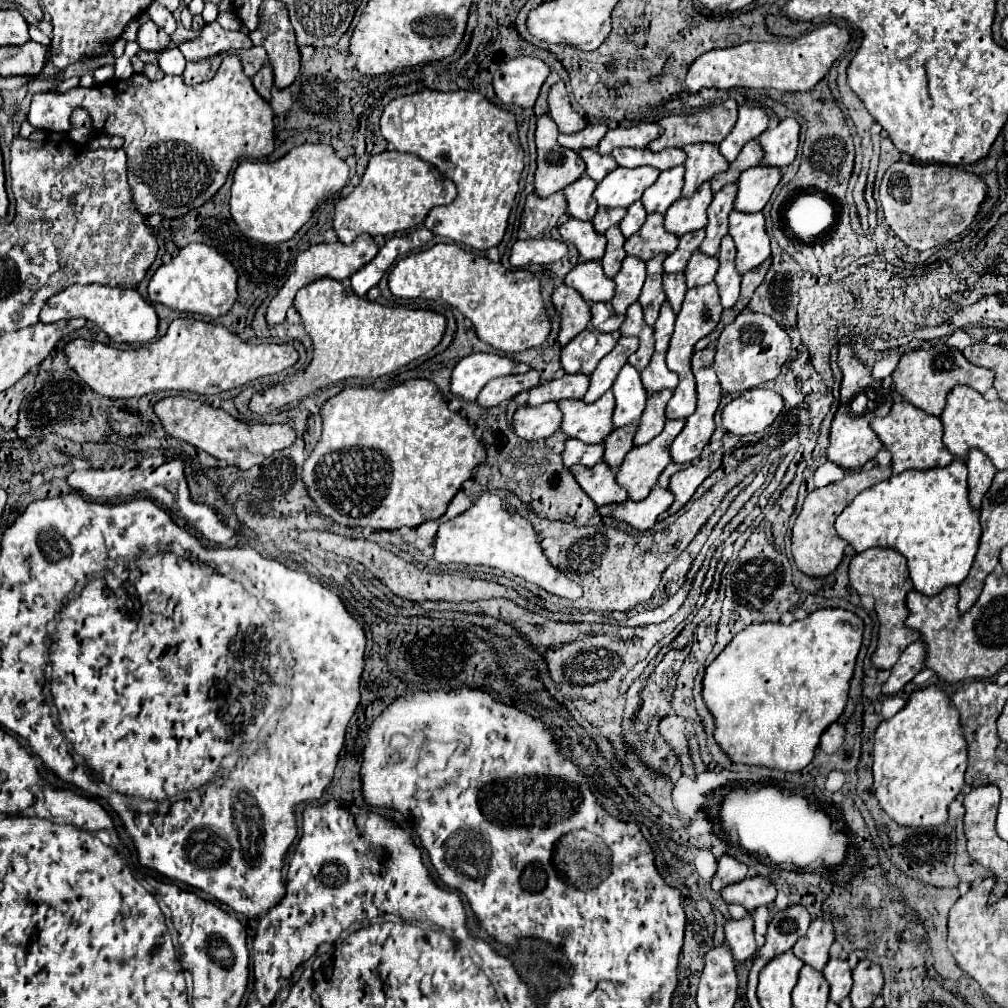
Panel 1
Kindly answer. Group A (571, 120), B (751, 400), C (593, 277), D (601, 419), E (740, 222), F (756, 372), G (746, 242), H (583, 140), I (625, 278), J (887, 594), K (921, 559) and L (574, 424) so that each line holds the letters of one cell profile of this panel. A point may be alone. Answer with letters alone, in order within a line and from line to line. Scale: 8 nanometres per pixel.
A
B
C
D L
E G
F
H
I
J
K

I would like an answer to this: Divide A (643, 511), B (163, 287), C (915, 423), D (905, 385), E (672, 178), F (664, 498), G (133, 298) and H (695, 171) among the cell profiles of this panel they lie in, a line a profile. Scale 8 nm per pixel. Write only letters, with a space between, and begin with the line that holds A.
A F
B
C
D
E
G
H

